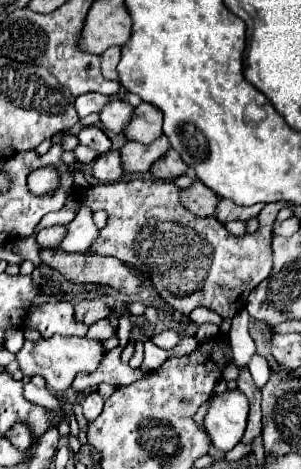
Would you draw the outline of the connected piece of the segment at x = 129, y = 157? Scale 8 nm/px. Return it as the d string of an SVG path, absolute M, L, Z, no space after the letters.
M160 136L158 140L154 140L152 144L144 146L140 142L132 142L128 140L122 148L120 148L120 158L122 158L122 170L128 174L144 174L150 170L150 166L168 152L170 144L166 140L166 136Z

